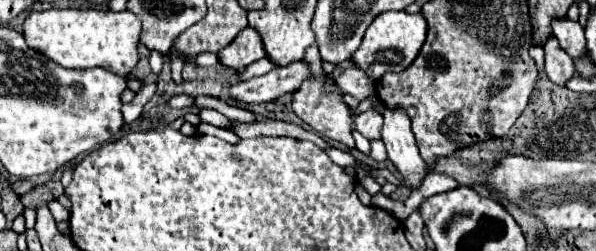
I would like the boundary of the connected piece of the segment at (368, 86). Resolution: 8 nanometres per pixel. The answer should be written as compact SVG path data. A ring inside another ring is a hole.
M354 67L352 69L346 69L338 79L336 79L340 91L344 93L350 93L352 97L356 97L358 101L362 101L364 97L368 97L370 93L374 93L376 89L376 83L372 83L372 79L368 79L368 75L364 75L362 71L356 71Z

